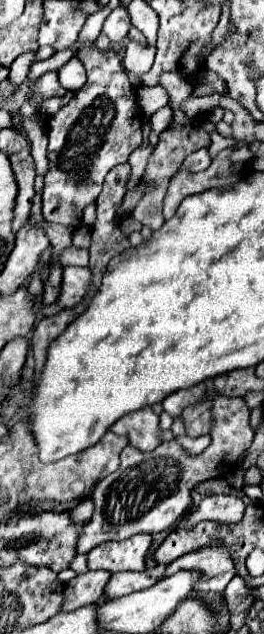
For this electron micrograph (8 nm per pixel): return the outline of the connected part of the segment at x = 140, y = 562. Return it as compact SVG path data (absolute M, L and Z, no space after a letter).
M137 533L125 541L109 541L97 545L87 553L89 569L107 569L117 571L143 571L145 557L149 553L153 537L149 533Z

